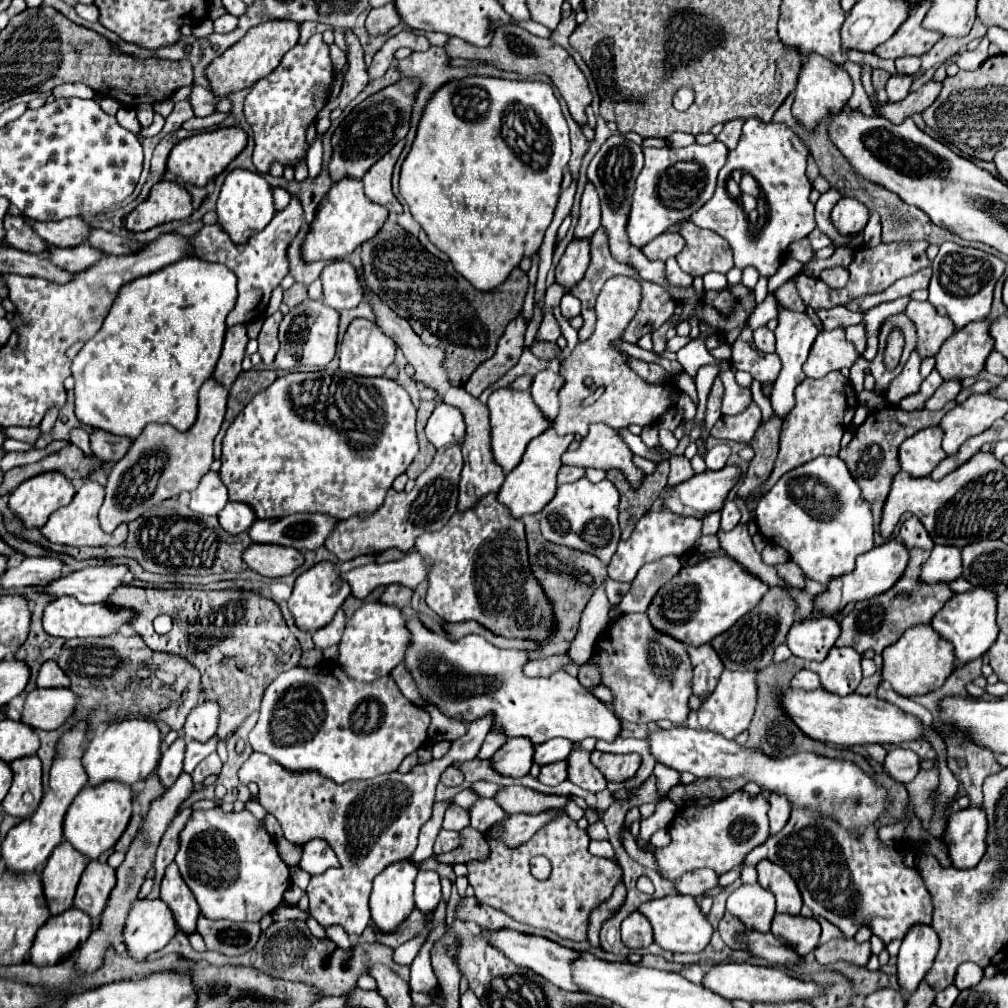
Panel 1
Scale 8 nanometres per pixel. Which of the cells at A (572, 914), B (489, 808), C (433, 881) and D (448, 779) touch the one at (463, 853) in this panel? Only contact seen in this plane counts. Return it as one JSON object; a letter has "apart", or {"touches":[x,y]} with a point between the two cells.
{"A":{"touches":[485,857]},"B":{"touches":[477,829]},"C":"apart","D":"apart"}

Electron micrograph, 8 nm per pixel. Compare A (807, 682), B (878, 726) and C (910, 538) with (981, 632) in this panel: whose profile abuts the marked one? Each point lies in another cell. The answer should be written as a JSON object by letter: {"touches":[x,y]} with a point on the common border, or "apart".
{"A":"apart","B":"apart","C":"apart"}

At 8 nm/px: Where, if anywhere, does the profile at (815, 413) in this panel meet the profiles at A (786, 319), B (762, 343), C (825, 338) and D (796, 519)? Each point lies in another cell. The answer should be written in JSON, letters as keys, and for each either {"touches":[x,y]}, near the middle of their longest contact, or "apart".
{"A":{"touches":[794,396]},"B":"apart","C":{"touches":[823,375]},"D":{"touches":[794,468]}}

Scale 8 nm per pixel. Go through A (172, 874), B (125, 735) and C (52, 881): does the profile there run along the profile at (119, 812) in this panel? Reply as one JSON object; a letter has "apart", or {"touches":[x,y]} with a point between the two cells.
{"A":"apart","B":{"touches":[109,780]},"C":{"touches":[75,849]}}

